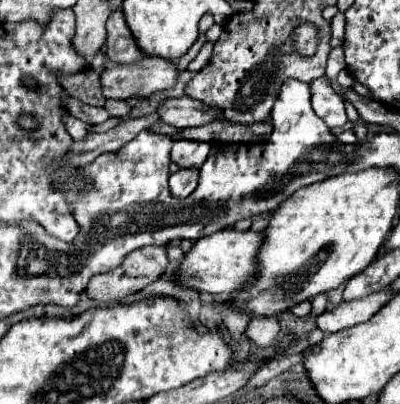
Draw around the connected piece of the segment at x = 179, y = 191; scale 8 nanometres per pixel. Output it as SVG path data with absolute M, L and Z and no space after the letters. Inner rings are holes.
M181 168L181 170L177 170L175 174L169 176L169 186L171 186L173 194L185 198L195 190L197 180L199 180L197 168Z

